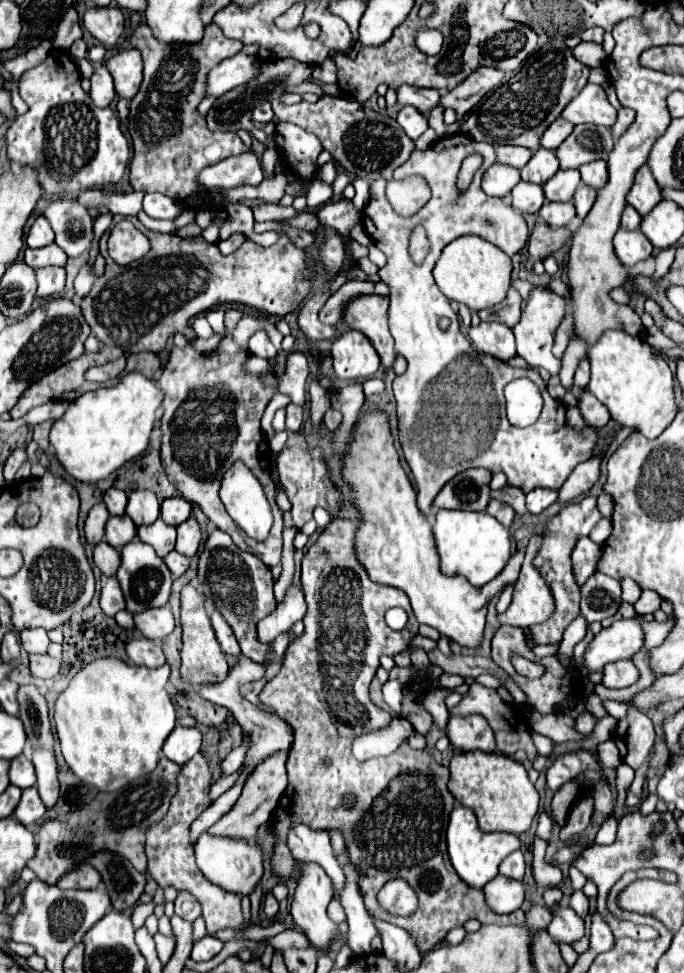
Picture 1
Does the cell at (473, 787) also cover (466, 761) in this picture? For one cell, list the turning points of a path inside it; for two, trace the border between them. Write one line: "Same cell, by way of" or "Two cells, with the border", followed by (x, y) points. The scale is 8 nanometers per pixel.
Same cell, by way of (476, 774)

